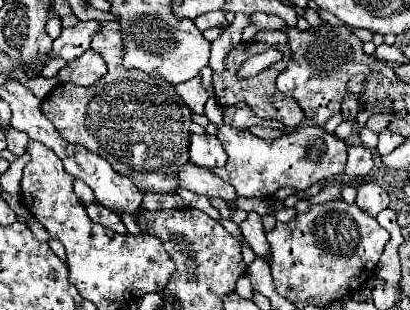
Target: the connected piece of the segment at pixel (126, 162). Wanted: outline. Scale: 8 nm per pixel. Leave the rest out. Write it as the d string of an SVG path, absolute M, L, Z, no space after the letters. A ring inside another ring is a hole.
M103 22L103 32L91 42L91 48L95 48L97 54L103 56L107 62L107 74L95 82L95 86L75 86L71 82L59 84L45 102L51 102L47 106L41 104L43 114L53 122L57 132L63 136L63 140L71 144L81 144L87 150L103 156L115 172L127 176L133 180L133 184L143 192L153 194L175 194L179 188L179 180L175 178L179 172L179 166L189 162L189 126L191 126L191 110L181 104L183 98L175 92L175 86L165 82L159 76L147 74L143 70L127 70L123 66L123 36L121 26L117 22Z

